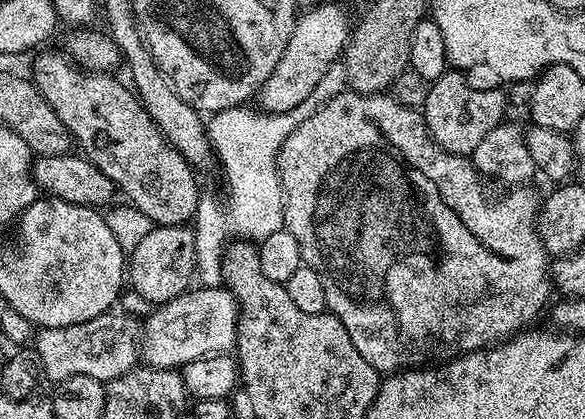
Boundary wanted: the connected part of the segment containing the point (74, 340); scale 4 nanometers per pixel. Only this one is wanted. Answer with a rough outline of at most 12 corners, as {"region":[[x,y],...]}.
{"region":[[119,309],[42,327],[42,375],[117,379],[137,366],[138,323]]}

